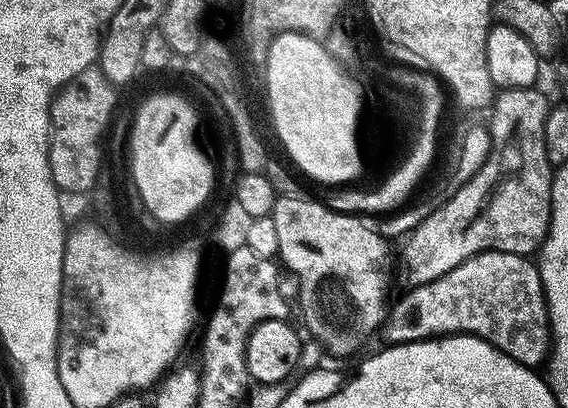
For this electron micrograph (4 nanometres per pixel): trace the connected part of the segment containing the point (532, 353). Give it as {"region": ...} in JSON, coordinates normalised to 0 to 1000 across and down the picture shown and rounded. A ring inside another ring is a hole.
{"region":[[[845,618],[820,642],[799,652],[778,681],[764,691],[732,696],[685,752],[673,806],[685,846],[727,843],[732,833],[759,833],[776,824],[840,824],[863,848],[884,858],[905,887],[942,904],[960,885],[968,860],[968,816],[965,809],[965,743],[958,738],[958,703],[949,654],[931,630],[896,618]]]}

